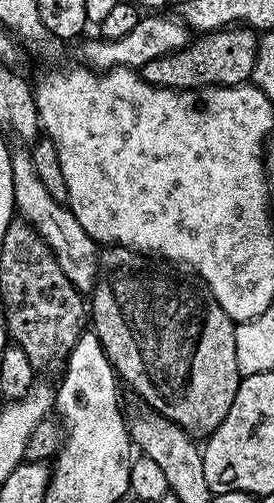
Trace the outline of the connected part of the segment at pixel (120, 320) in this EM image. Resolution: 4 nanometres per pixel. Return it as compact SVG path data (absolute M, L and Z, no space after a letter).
M108 246L99 253L96 285L93 286L90 293L90 328L96 333L98 342L102 342L105 354L110 358L113 368L116 369L117 377L125 385L128 383L148 403L145 405L151 411L159 412L172 423L182 426L193 437L207 438L219 426L222 418L226 418L226 414L230 411L230 402L234 402L234 394L238 394L238 386L242 379L242 373L238 366L238 350L236 349L236 324L228 317L226 310L222 310L222 306L218 306L214 294L204 285L204 280L200 276L188 270L167 272L166 269L159 268L158 265L151 264L148 260L151 259L145 253L136 251L135 248Z

